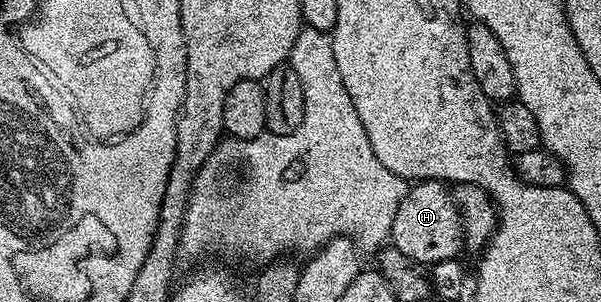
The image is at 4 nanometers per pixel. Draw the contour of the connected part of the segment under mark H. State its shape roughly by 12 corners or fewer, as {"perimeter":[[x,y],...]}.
{"perimeter":[[440,179],[414,182],[387,229],[422,265],[458,258],[461,213]]}

